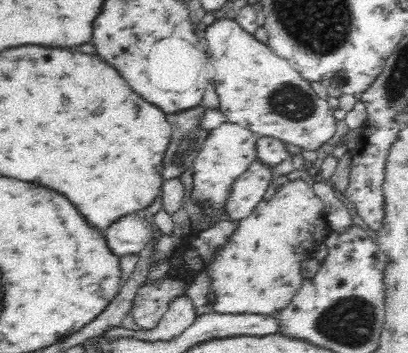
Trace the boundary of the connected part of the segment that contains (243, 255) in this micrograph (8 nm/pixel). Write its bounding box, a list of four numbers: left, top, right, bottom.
[204,180,328,315]

